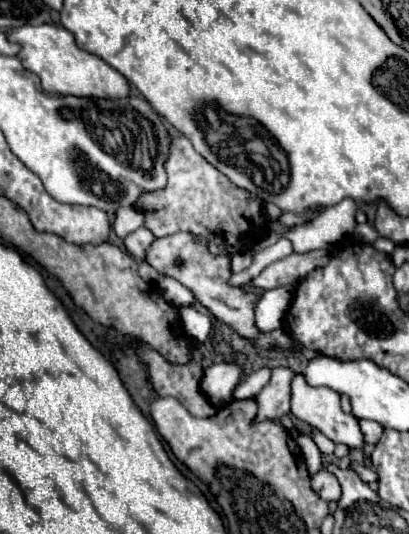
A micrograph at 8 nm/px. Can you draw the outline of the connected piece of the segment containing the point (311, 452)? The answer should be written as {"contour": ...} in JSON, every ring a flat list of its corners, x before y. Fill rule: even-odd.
{"contour":[[300,434,300,436,296,438,296,442,298,442,298,446,300,446,300,450,302,450,304,458,306,458,308,472,314,476,318,470,322,470,322,454,320,454,318,446,316,446,316,444,312,442,312,438,306,436,306,434]]}

